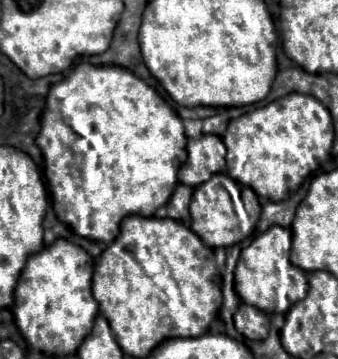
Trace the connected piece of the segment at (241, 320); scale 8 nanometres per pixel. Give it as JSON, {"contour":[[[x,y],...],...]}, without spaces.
{"contour":[[[240,304],[238,312],[234,314],[234,324],[236,330],[248,340],[264,340],[270,330],[268,316],[262,310],[256,310],[248,304]]]}

